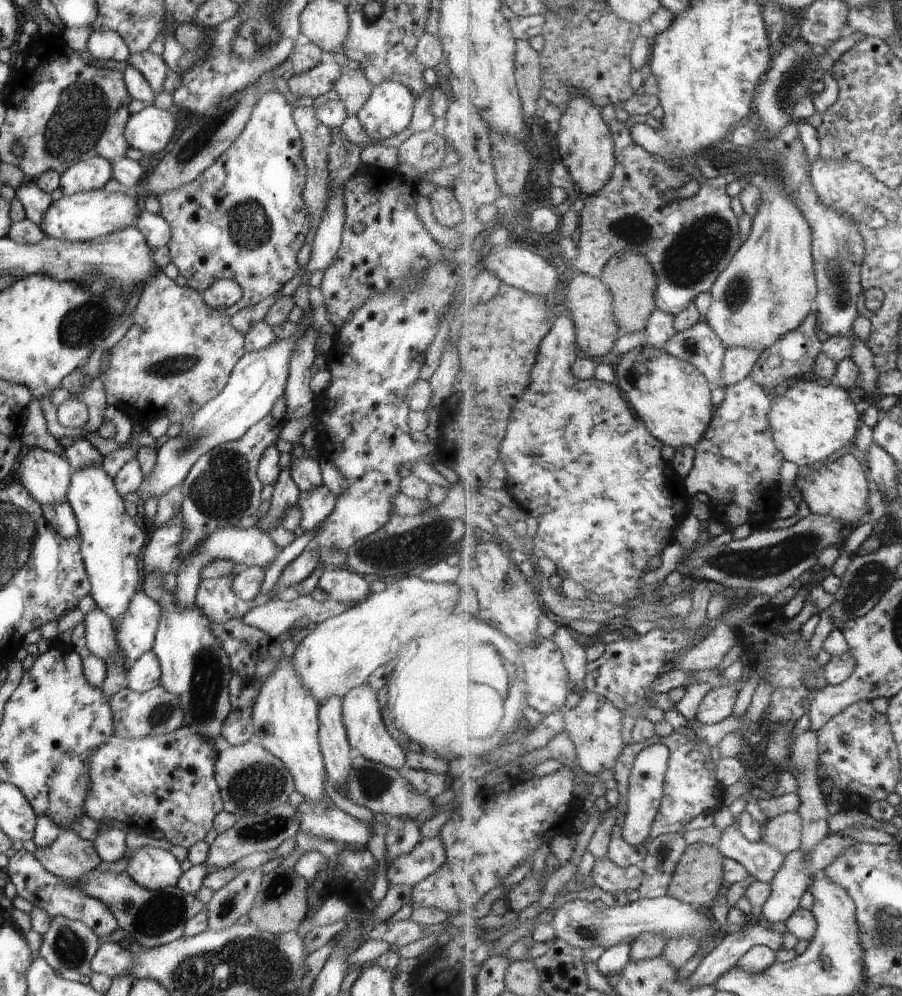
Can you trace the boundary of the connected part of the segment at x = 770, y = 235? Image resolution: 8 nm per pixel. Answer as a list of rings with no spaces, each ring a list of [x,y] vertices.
[[[777,162],[765,167],[763,172],[749,177],[749,182],[761,192],[762,206],[752,222],[748,239],[742,244],[741,249],[737,250],[728,269],[717,278],[710,291],[713,304],[707,312],[706,323],[725,342],[727,349],[741,346],[761,353],[777,344],[785,334],[802,326],[805,318],[815,309],[818,285],[812,256],[812,229],[801,208],[795,204],[795,194],[787,186],[785,172],[779,172],[775,164]]]

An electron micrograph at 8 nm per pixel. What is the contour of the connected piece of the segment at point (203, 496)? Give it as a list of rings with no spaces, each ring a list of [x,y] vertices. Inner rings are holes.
[[[279,398],[268,412],[256,424],[245,430],[245,433],[237,440],[223,442],[215,447],[212,451],[205,452],[199,459],[189,468],[189,472],[185,479],[180,483],[181,491],[181,507],[179,516],[181,516],[181,540],[179,540],[179,552],[174,559],[173,571],[175,566],[179,566],[181,560],[185,560],[189,554],[195,552],[195,548],[213,532],[219,528],[227,528],[227,526],[235,527],[240,519],[254,515],[261,503],[260,491],[262,489],[261,482],[256,478],[256,468],[261,454],[266,448],[275,445],[279,439],[281,426],[287,422],[285,418],[285,400]]]

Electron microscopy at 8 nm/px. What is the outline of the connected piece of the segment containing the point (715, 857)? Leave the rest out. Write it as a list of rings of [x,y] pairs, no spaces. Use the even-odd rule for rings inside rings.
[[[705,843],[689,845],[673,872],[669,895],[683,903],[709,910],[723,884],[723,862],[725,862],[725,856],[717,846]]]

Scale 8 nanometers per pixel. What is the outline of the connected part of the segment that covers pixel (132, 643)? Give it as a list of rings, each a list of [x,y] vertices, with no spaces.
[[[137,590],[129,600],[127,610],[121,614],[119,624],[112,622],[117,647],[127,663],[152,649],[160,616],[161,606]]]

